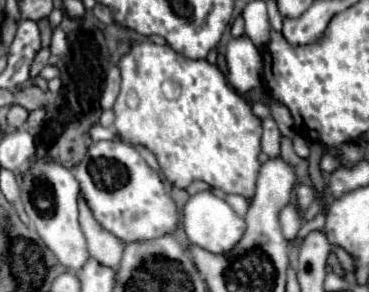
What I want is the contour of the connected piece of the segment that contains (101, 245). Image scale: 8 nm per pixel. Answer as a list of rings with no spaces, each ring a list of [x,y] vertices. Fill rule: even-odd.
[[[79,203],[79,223],[87,237],[91,257],[105,267],[111,267],[113,271],[119,271],[119,263],[121,263],[125,245],[119,239],[113,239],[113,235],[109,235],[109,231],[105,231],[93,219],[93,215],[91,215],[89,207],[85,207],[85,203]]]

